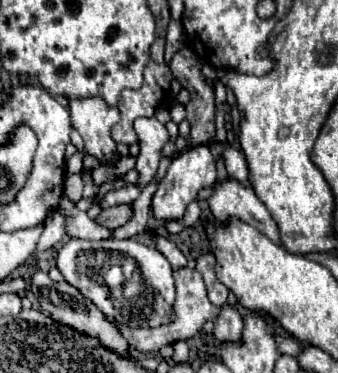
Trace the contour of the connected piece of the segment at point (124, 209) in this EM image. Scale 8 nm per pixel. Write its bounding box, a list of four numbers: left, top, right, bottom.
[94,204,132,230]

